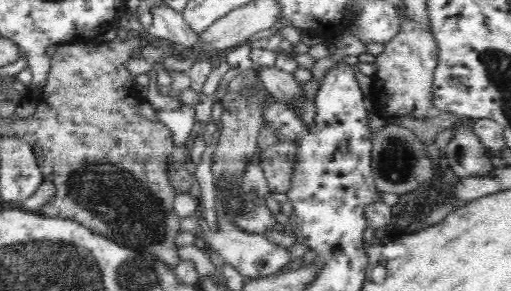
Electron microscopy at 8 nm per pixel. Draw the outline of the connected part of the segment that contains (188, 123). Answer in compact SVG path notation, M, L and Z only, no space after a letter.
M188 105L176 111L156 111L159 121L168 126L172 132L172 141L175 146L189 144L190 137L199 125L196 112Z

